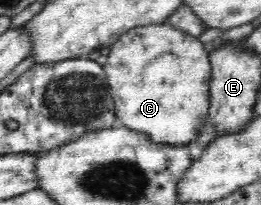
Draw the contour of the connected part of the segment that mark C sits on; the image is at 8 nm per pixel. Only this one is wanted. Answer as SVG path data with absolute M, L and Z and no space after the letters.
M167 22L134 27L131 31L120 35L110 45L106 61L108 61L106 65L103 61L103 68L108 75L108 83L116 103L116 115L124 123L124 127L132 131L144 131L154 143L167 143L180 147L190 143L193 146L192 141L198 137L210 107L209 83L212 68L209 52L204 43Z

